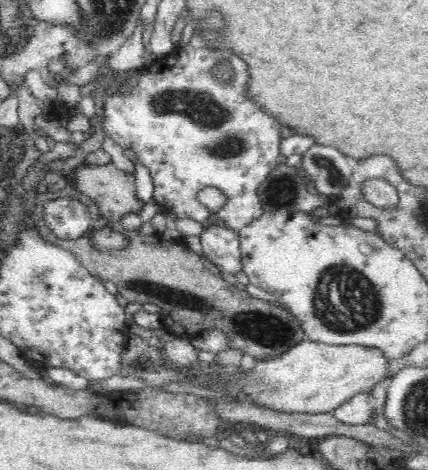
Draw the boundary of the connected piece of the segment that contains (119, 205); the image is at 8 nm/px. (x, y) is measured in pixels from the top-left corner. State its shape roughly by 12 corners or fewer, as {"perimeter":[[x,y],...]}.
{"perimeter":[[90,162],[69,174],[107,225],[140,214],[134,173]]}

